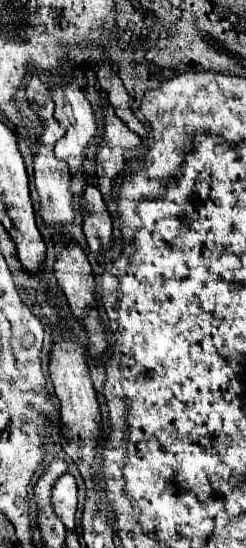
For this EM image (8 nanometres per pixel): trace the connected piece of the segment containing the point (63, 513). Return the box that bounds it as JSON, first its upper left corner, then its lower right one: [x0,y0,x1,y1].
[51,474,77,532]

